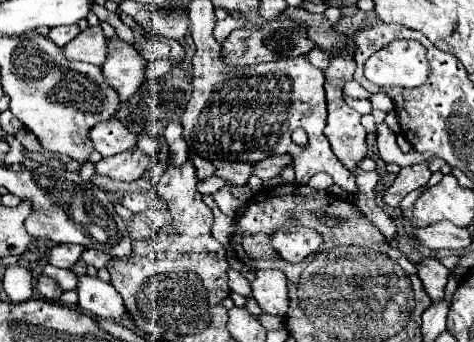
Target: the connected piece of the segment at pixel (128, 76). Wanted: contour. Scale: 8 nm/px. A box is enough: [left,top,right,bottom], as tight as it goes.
[101,38,147,102]

